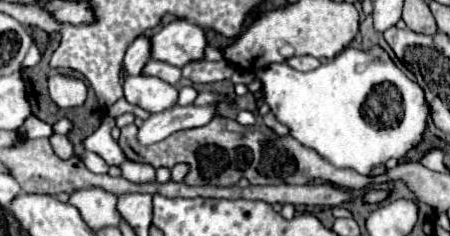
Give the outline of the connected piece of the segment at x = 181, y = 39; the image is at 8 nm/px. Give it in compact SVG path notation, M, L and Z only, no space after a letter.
M176 19L150 37L150 57L174 67L184 67L192 59L202 59L204 47L204 31L186 19Z

